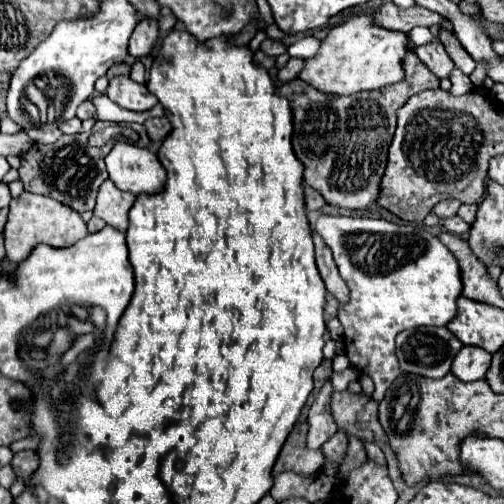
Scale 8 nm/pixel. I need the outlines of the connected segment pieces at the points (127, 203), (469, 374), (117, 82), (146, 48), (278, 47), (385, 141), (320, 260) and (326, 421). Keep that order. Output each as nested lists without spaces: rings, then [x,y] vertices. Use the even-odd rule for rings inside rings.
[[[105,180],[97,194],[97,206],[93,214],[105,220],[119,232],[127,230],[127,212],[135,202],[135,194],[119,190],[111,180]]]
[[[463,346],[453,360],[451,372],[463,382],[473,382],[473,380],[485,378],[489,364],[491,364],[489,352],[473,346]]]
[[[115,76],[109,82],[107,96],[127,110],[151,110],[157,104],[157,98],[147,90],[145,84],[131,80],[129,76]]]
[[[139,16],[137,28],[133,30],[133,36],[129,38],[129,54],[135,58],[147,56],[155,44],[157,36],[159,36],[157,20],[147,18],[147,16]]]
[[[265,39],[260,45],[260,49],[268,56],[279,56],[287,52],[287,46],[285,46],[279,40]]]
[[[411,52],[411,66],[405,70],[405,80],[369,92],[359,92],[353,96],[325,96],[325,92],[317,92],[309,88],[303,80],[291,80],[277,88],[281,96],[291,102],[293,108],[293,152],[305,164],[305,182],[313,186],[331,206],[341,206],[349,210],[365,210],[377,202],[377,192],[381,192],[381,176],[385,174],[387,150],[395,132],[395,110],[403,106],[413,94],[439,88],[439,78],[425,68],[425,64]]]
[[[315,236],[315,256],[317,256],[317,268],[327,286],[327,292],[339,302],[339,306],[345,306],[349,300],[349,288],[343,282],[343,278],[339,276],[329,248],[325,246],[325,242],[319,236]]]
[[[327,382],[319,390],[315,402],[309,408],[309,416],[307,416],[307,424],[309,424],[307,448],[309,450],[319,450],[323,446],[323,442],[329,440],[337,432],[337,426],[335,426],[331,410],[329,410],[331,394],[333,394],[333,390],[331,390],[331,384]]]

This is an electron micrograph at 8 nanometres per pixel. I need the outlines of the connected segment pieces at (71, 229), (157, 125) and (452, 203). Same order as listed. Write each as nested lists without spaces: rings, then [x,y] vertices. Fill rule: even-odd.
[[[23,192],[19,198],[11,200],[9,218],[7,218],[5,232],[3,232],[7,258],[13,264],[27,258],[27,254],[41,242],[51,244],[55,248],[63,248],[63,246],[75,244],[77,240],[81,240],[87,234],[89,234],[87,224],[83,222],[79,212],[75,212],[73,208],[67,208],[65,204],[61,204],[49,196],[41,196],[41,194],[33,194],[33,192]]]
[[[165,116],[163,118],[149,118],[149,120],[145,120],[143,126],[145,126],[145,130],[147,130],[147,134],[149,134],[151,142],[153,142],[153,146],[159,144],[161,138],[165,138],[171,132],[171,124],[169,124],[169,120]]]
[[[449,198],[449,200],[443,200],[443,202],[439,202],[439,204],[433,208],[433,212],[435,212],[435,214],[441,218],[441,220],[445,220],[445,218],[451,218],[451,216],[455,216],[459,206],[461,206],[461,202],[459,202],[459,200],[453,200],[453,198]]]

